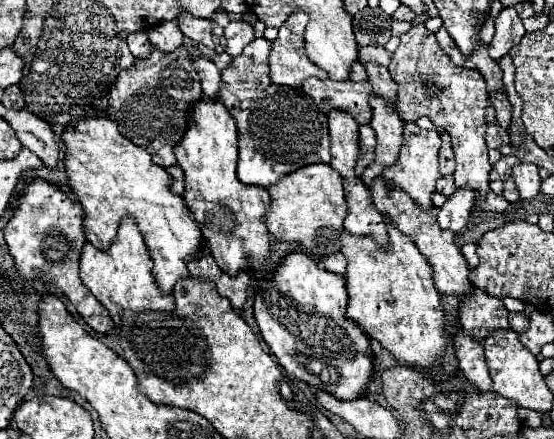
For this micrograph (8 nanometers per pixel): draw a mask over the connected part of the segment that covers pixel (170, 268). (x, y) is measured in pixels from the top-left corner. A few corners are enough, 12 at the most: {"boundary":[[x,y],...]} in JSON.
{"boundary":[[104,113],[66,129],[86,239],[132,215],[158,287],[190,275],[202,233],[148,151]]}

